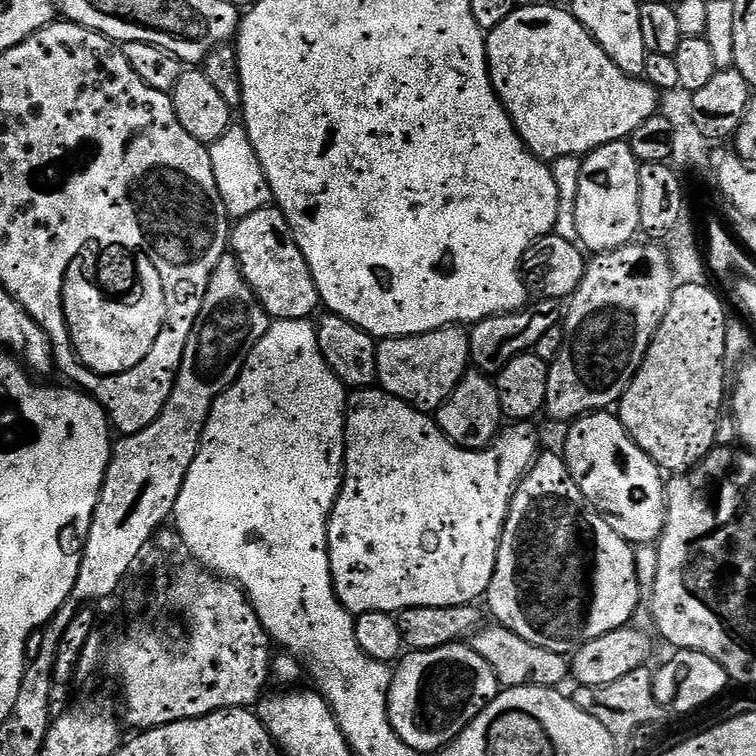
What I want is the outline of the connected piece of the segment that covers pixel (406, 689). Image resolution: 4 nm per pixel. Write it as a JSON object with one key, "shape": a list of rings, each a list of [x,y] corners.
{"shape":[[[467,643],[447,644],[425,652],[409,651],[392,673],[388,691],[390,726],[417,754],[436,754],[478,718],[497,691],[494,670]]]}

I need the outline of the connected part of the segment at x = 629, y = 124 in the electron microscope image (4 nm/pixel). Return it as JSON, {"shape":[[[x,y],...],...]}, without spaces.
{"shape":[[[528,4],[525,8],[524,5],[518,6],[512,11],[510,18],[506,18],[506,22],[502,22],[487,33],[486,43],[488,46],[488,72],[492,75],[494,90],[505,108],[508,109],[508,116],[516,125],[516,133],[539,160],[551,162],[563,156],[583,158],[595,148],[601,148],[603,144],[609,144],[615,140],[627,141],[632,132],[638,130],[638,126],[642,126],[642,122],[646,122],[646,118],[657,115],[656,96],[658,97],[658,90],[647,80],[639,76],[628,76],[622,70],[618,70],[618,66],[614,66],[614,62],[610,62],[606,50],[602,50],[602,46],[598,46],[596,39],[572,17],[571,11],[567,7],[555,8],[552,4]]]}

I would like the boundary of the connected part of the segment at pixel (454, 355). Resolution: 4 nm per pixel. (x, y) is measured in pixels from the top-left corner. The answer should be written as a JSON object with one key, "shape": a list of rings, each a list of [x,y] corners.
{"shape":[[[463,327],[439,328],[417,336],[394,336],[377,343],[379,387],[397,396],[411,408],[435,413],[450,398],[464,373],[470,368],[470,342]]]}

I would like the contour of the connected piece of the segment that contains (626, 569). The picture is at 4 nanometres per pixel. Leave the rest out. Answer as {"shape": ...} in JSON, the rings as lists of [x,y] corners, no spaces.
{"shape":[[[541,451],[532,467],[521,476],[502,526],[496,569],[486,593],[491,619],[534,646],[571,654],[586,642],[602,638],[602,634],[631,625],[640,595],[633,545],[606,526],[604,517],[589,504],[574,482],[563,455],[559,451]]]}

